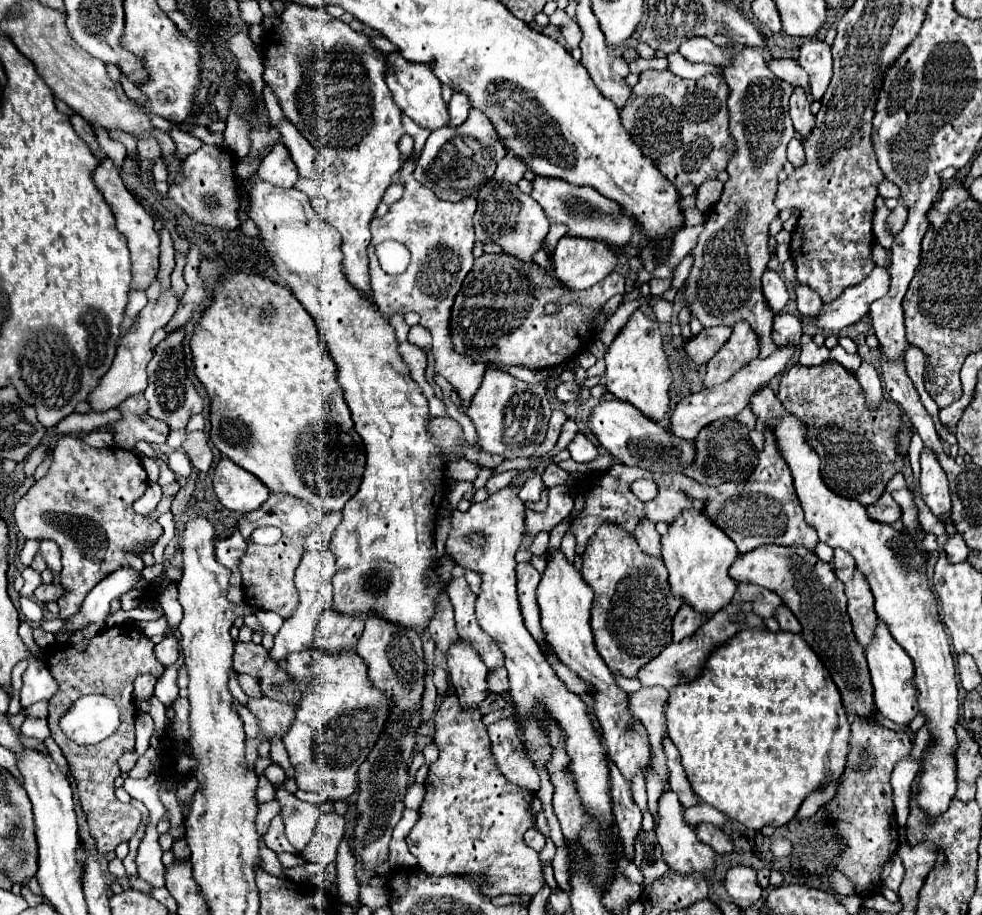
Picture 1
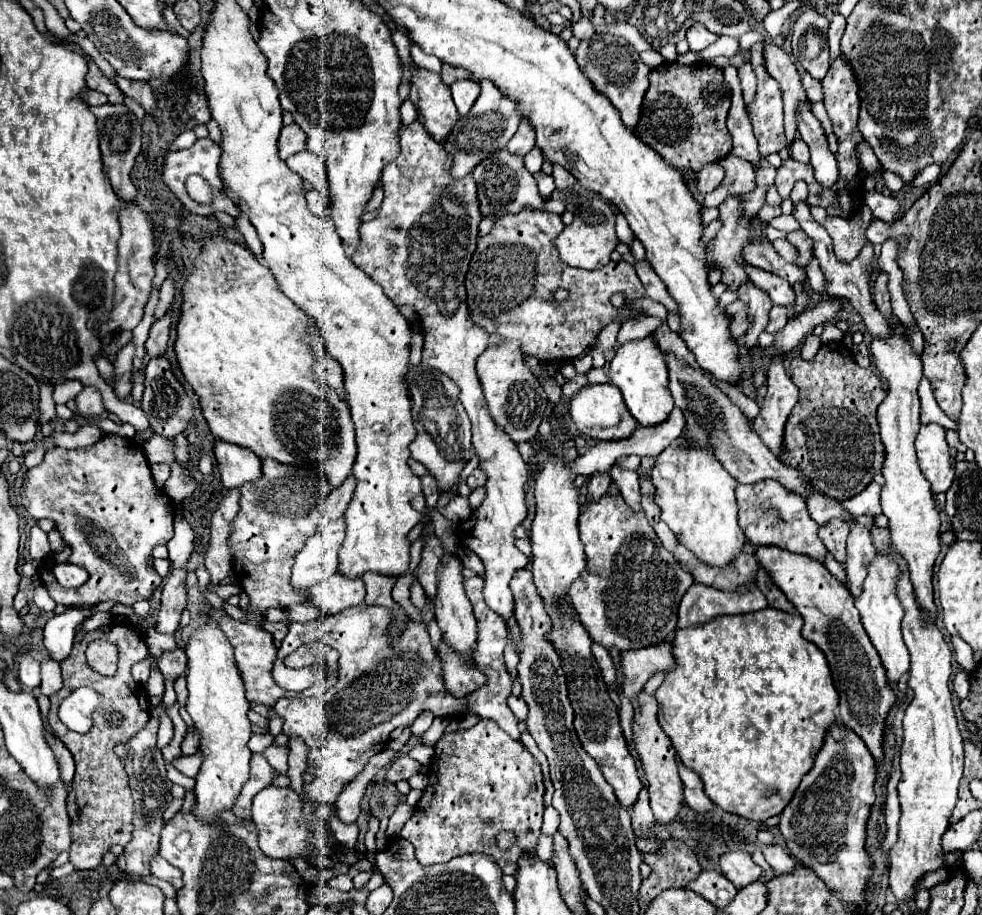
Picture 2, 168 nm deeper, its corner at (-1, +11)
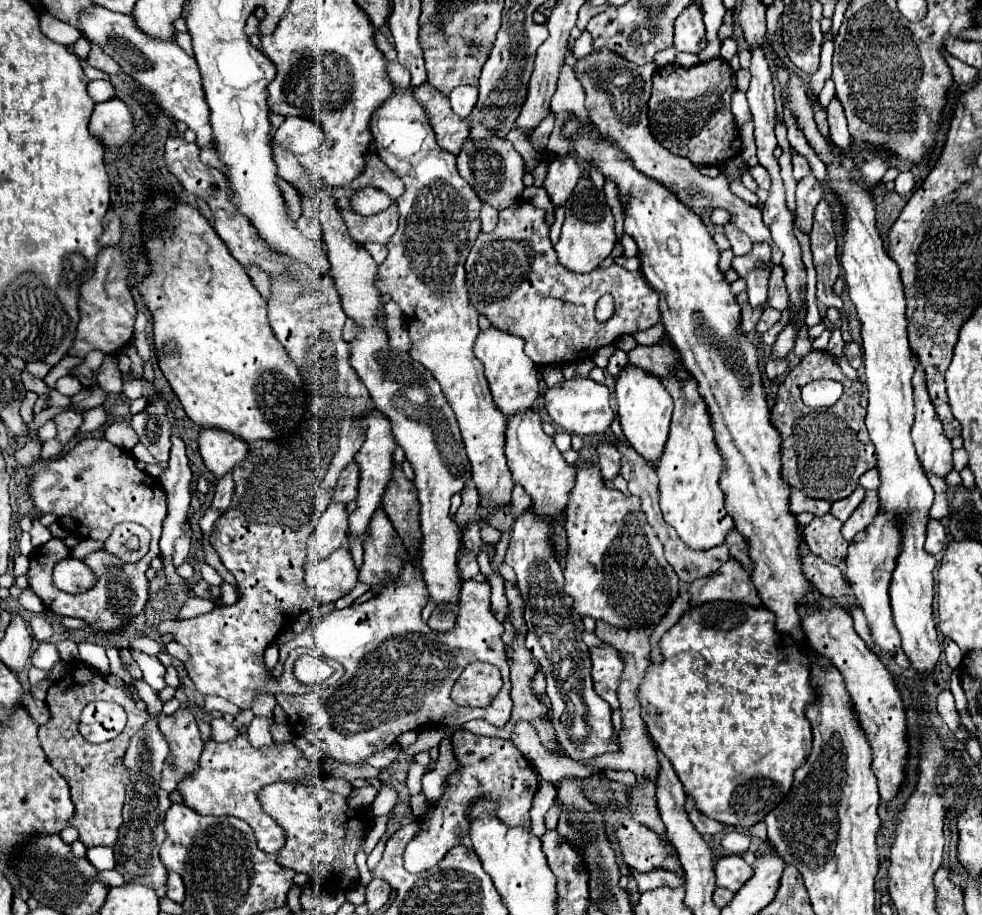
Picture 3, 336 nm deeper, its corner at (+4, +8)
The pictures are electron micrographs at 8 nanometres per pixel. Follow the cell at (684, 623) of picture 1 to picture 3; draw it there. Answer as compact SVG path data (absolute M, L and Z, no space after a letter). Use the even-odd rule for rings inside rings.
M734 559L720 567L720 573L690 583L690 607L704 605L706 601L736 602L758 607L758 593L750 573Z

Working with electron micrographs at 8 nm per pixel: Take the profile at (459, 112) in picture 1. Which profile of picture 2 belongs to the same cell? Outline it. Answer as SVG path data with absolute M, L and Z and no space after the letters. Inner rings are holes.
M459 80L459 82L451 84L451 92L453 92L453 100L455 100L455 106L457 106L459 114L465 116L479 96L479 82Z

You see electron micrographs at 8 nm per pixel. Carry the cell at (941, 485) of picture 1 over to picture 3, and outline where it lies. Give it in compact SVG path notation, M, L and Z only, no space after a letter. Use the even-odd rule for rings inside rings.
M916 367L912 383L914 383L914 409L916 409L912 441L916 447L916 455L926 473L932 473L944 479L954 467L952 445L950 445L950 439L942 431L940 419L936 417L936 411L926 391L924 371L920 367Z

